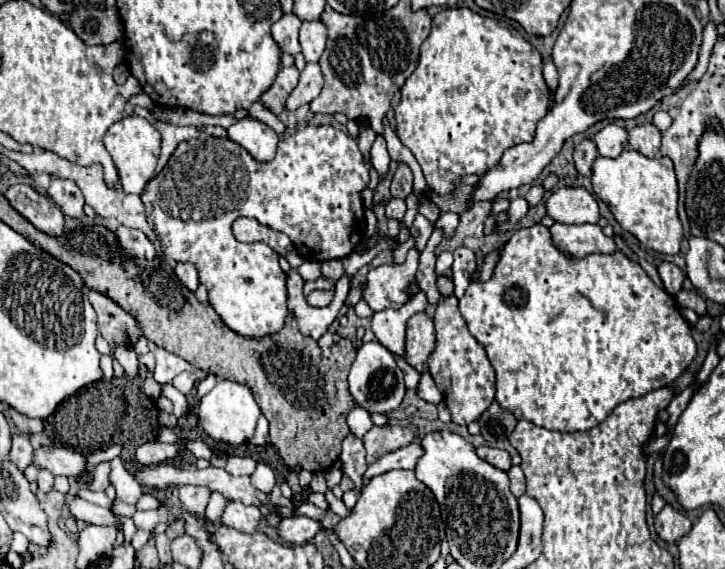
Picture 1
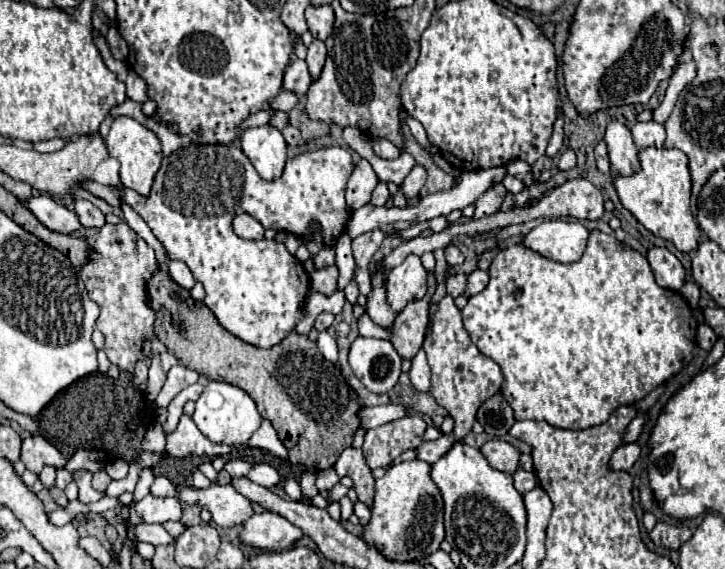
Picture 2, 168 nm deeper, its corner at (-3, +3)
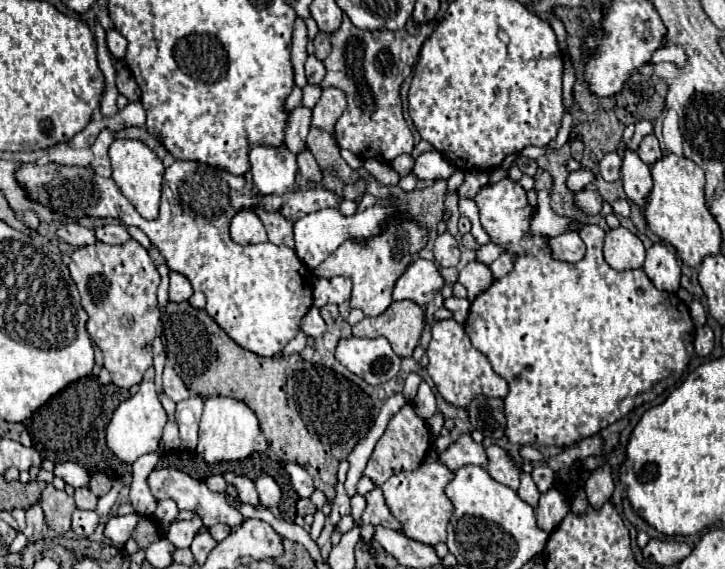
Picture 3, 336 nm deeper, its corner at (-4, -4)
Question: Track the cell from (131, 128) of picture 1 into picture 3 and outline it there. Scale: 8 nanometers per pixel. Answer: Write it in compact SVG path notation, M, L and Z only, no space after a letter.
M116 139L110 145L110 161L112 161L112 179L116 181L118 189L128 197L128 201L136 207L136 211L146 219L158 217L160 207L160 187L164 175L164 163L158 155L138 139Z

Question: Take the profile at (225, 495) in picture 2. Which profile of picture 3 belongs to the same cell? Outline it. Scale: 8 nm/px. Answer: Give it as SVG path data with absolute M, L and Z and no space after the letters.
M154 469L148 475L148 485L150 485L150 491L156 499L174 499L178 509L188 509L188 511L198 513L204 521L204 527L210 527L214 523L224 523L234 529L244 523L242 513L234 505L230 505L226 493L212 493L202 481L196 481L178 469Z

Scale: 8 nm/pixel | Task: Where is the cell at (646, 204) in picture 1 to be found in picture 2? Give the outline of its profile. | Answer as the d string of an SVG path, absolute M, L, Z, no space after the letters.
M645 148L639 152L641 170L633 176L617 176L615 188L627 210L655 236L669 240L681 252L693 252L703 236L695 216L689 210L691 204L691 172L685 152L675 148Z

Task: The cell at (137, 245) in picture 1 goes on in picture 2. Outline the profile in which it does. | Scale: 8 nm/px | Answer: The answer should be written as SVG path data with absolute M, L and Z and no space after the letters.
M127 222L105 224L95 234L89 246L89 260L81 266L81 278L89 298L101 308L97 330L105 336L105 354L121 372L133 372L135 362L149 358L155 312L149 306L147 282L157 270L155 252L143 238L139 238Z

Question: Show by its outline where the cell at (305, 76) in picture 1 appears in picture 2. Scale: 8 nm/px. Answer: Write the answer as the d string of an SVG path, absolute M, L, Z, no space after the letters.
M313 40L313 44L309 46L309 52L307 52L307 58L305 58L309 64L309 72L311 72L313 80L319 78L319 72L323 70L323 64L325 64L325 56L327 56L325 44L321 40Z

